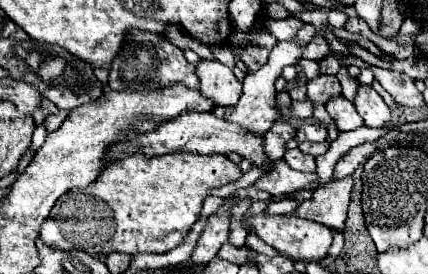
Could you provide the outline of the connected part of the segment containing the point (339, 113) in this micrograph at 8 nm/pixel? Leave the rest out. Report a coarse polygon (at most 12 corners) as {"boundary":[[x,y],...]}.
{"boundary":[[344,96],[326,102],[340,132],[362,126],[354,104]]}

